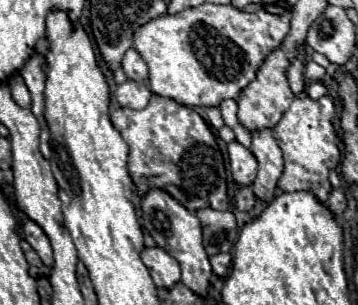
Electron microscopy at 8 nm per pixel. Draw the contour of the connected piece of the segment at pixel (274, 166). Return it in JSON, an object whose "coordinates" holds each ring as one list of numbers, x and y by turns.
{"coordinates":[[269,129,259,131,259,133,253,135,251,153,255,155,255,159,259,163,257,177,253,181,253,191,261,201,269,203,275,197,277,181,283,173,281,149,279,149,279,145,273,139,273,133]]}

